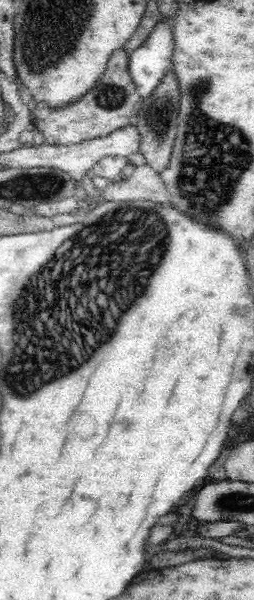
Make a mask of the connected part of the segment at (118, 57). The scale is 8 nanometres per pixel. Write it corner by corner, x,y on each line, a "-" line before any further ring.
118,48
110,54
103,76
86,93
66,105
52,107
43,101
35,102
32,110
34,124
41,129
46,143
79,144
83,140
104,138
129,125
132,116
137,116
140,94
130,74
130,53

